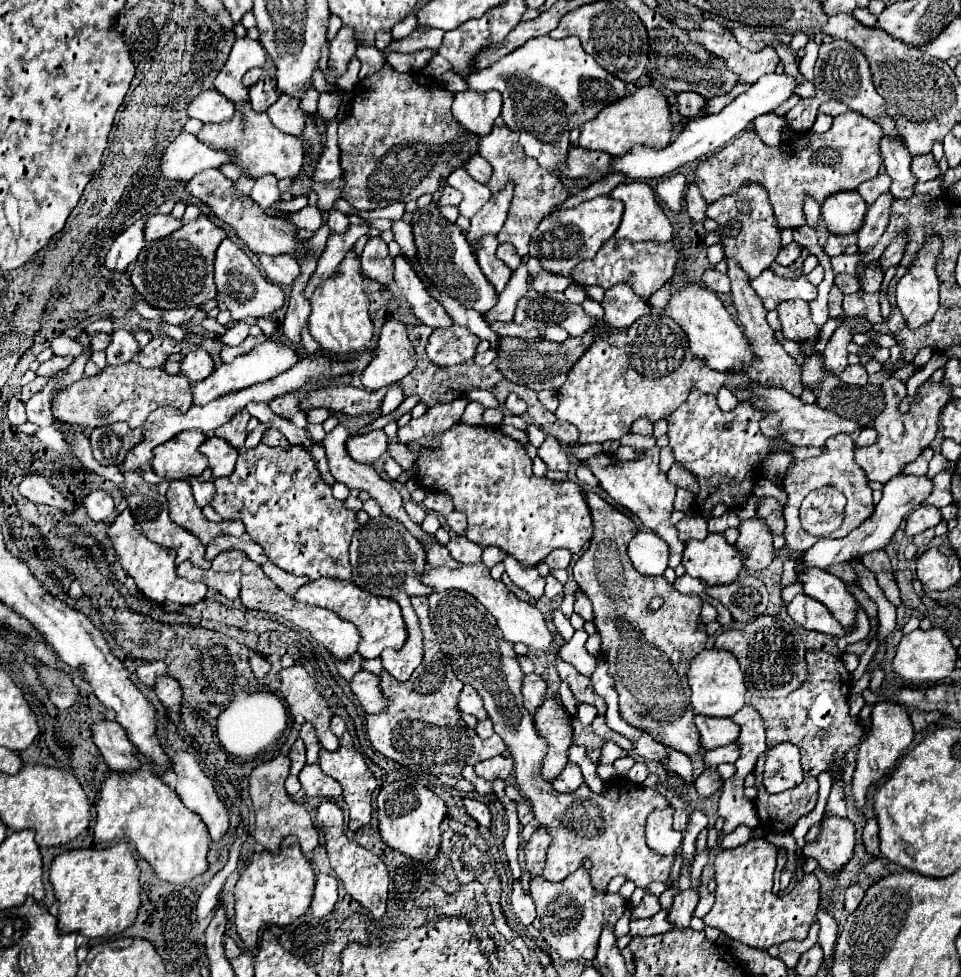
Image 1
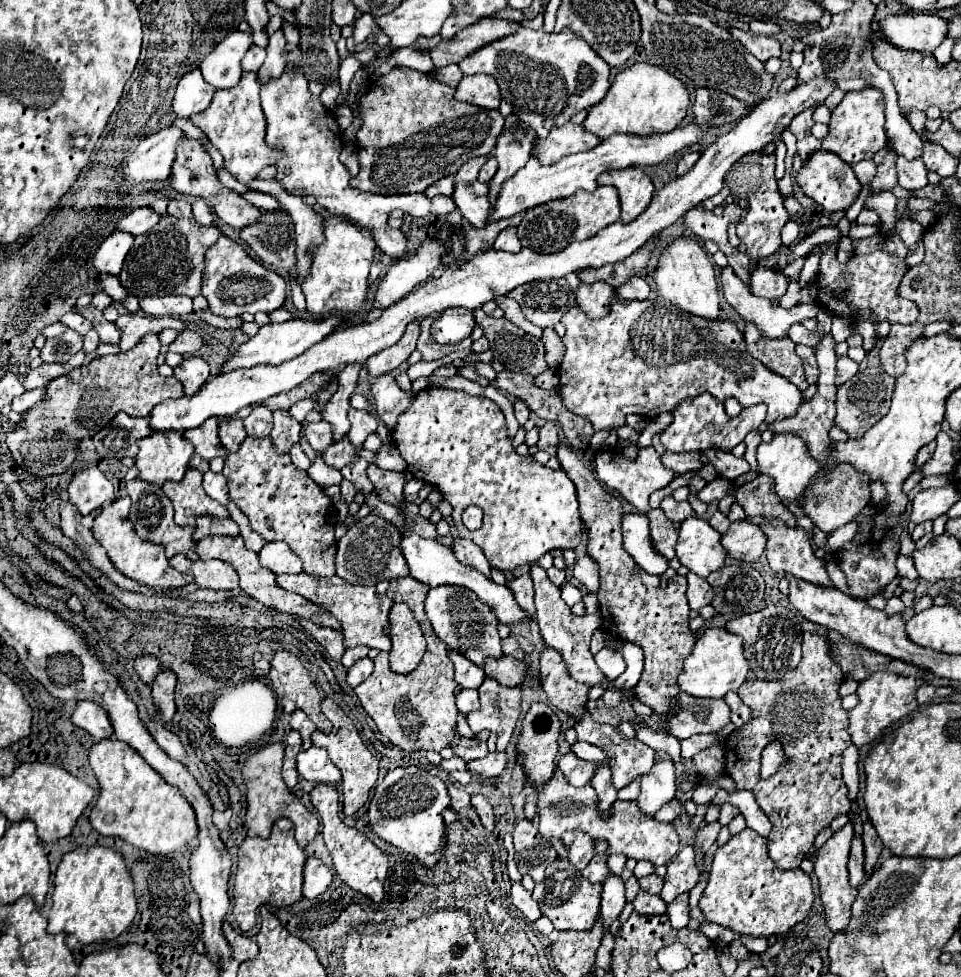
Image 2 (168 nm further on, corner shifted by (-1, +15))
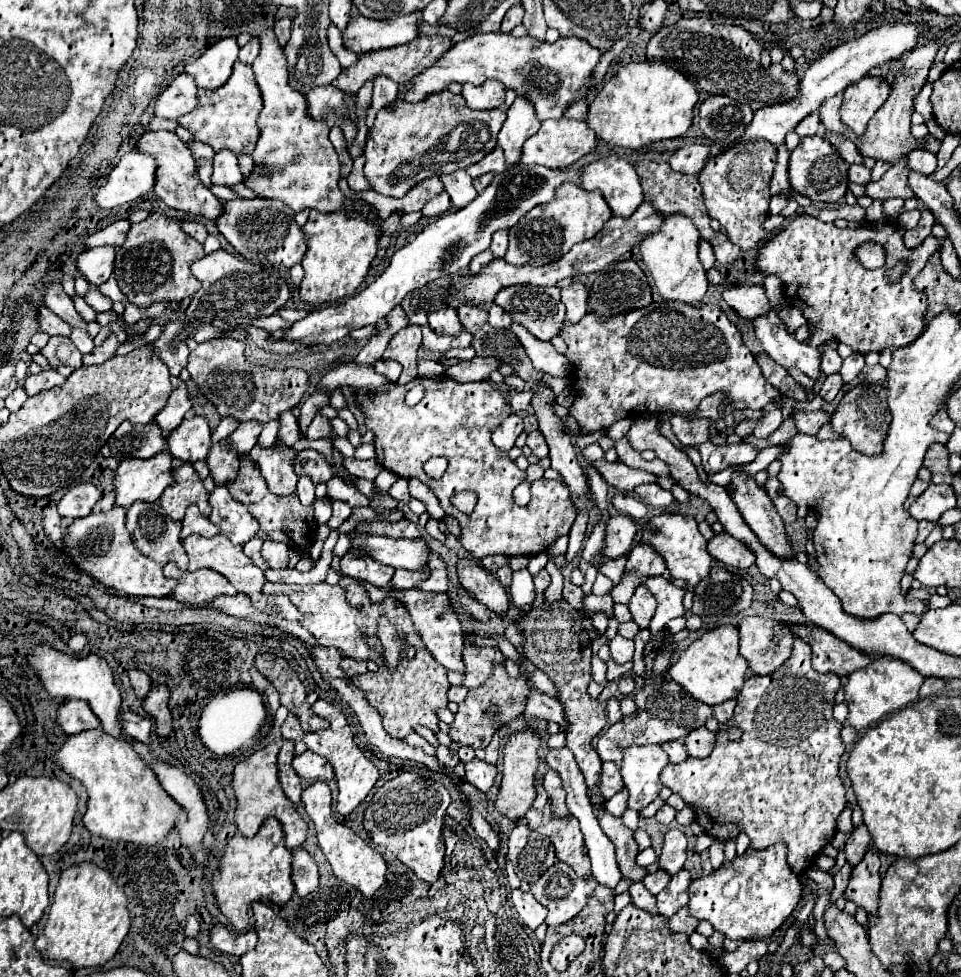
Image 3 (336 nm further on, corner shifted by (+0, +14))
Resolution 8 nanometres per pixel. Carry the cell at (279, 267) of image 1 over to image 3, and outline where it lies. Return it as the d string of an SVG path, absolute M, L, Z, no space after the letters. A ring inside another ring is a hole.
M237 198L225 202L225 212L217 218L217 230L227 238L227 242L247 260L251 262L269 262L273 266L291 268L301 262L307 246L303 230L297 226L295 212L287 210L279 200L265 200L265 198Z

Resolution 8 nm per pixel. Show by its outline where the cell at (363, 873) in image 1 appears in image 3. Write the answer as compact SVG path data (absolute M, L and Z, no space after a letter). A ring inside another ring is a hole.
M315 782L309 788L305 788L301 802L305 806L305 812L309 814L309 818L315 824L319 846L321 846L325 858L329 860L333 874L339 880L355 886L363 896L371 898L375 894L375 890L385 882L387 864L385 864L383 856L379 852L375 852L365 840L361 840L353 828L349 828L345 824L337 824L337 820L331 814L331 790L325 782Z

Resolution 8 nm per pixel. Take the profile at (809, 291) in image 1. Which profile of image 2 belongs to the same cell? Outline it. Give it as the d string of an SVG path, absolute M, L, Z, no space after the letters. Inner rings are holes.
M758 267L758 269L752 271L752 275L750 275L748 289L750 289L756 297L766 297L766 299L774 301L774 299L780 299L780 297L786 293L786 289L788 289L788 279L786 279L780 271Z

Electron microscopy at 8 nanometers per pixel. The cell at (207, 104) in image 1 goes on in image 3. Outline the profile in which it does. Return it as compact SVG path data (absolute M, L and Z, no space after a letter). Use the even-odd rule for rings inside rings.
M183 72L159 96L159 100L155 104L155 116L169 118L169 120L181 118L183 114L187 114L187 112L195 110L195 106L199 106L199 100L195 98L195 94L197 94L197 86L195 86L193 78Z

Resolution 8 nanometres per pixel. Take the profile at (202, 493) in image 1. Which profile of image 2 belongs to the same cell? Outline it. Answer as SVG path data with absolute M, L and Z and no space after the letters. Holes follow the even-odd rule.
M212 471L204 473L204 491L214 501L218 501L222 505L228 503L228 485L226 485L226 477L222 473L212 473Z

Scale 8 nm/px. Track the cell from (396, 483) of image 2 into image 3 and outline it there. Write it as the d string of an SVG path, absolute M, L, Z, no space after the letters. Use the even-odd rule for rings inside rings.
M345 458L345 468L355 474L357 478L365 478L365 480L375 480L375 476L383 470L383 466L379 466L379 462L373 460L357 460L357 458Z

